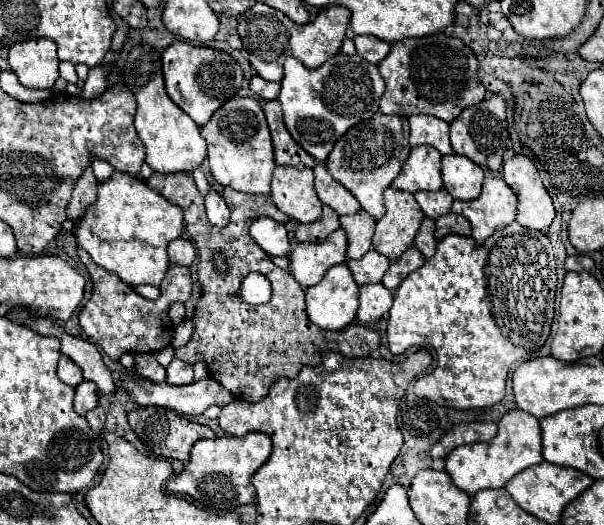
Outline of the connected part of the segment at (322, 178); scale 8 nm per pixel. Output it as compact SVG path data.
M318 162L314 166L314 176L316 176L314 184L316 184L318 198L322 200L322 204L330 206L338 216L360 210L358 200L328 174L328 170L326 170L326 166L322 166L322 162Z

